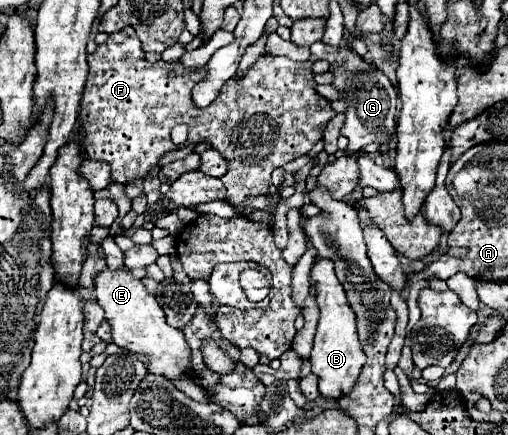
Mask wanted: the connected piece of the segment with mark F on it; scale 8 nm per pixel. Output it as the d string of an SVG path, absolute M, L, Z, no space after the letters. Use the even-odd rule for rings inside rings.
M122 32L112 34L94 54L88 56L90 74L84 88L82 110L80 110L80 132L84 134L80 140L80 150L88 160L108 162L112 168L112 182L128 184L136 178L144 178L152 168L158 166L160 158L166 152L176 150L170 140L170 130L176 124L186 124L188 138L185 145L210 142L214 150L218 150L228 160L228 172L220 178L228 190L228 200L234 206L240 206L248 196L268 194L270 174L274 168L284 166L286 162L304 156L312 150L312 146L322 138L322 132L328 120L334 118L334 110L326 98L316 92L312 62L294 62L284 56L262 56L248 70L242 80L228 80L224 84L216 102L208 108L196 108L190 98L190 90L204 78L206 68L198 72L188 72L180 62L156 62L150 64L144 60L144 52L140 48L140 40L136 36L124 36ZM168 72L176 72L176 78L168 78Z

